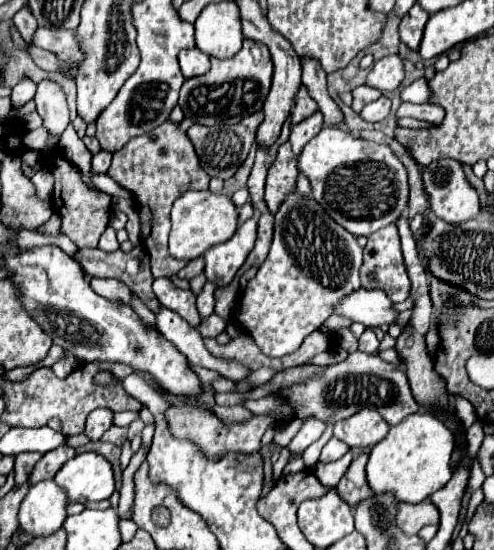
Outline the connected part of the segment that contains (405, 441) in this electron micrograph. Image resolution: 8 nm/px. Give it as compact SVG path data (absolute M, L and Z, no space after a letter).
M413 413L391 427L387 437L371 447L367 461L367 481L375 495L391 493L399 503L421 503L451 479L453 435L433 415Z

